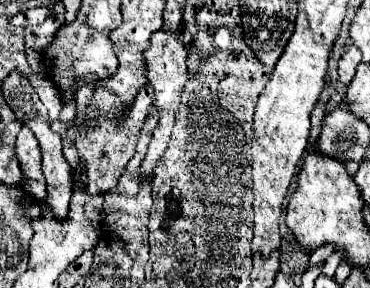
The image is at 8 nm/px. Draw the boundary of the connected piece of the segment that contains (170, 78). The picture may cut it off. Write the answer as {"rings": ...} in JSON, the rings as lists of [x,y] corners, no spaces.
{"rings":[[[182,26],[176,32],[154,32],[150,36],[150,48],[144,52],[144,56],[146,56],[146,62],[148,62],[148,82],[154,88],[154,106],[160,112],[160,122],[158,122],[154,134],[152,134],[148,154],[142,162],[144,174],[152,176],[160,156],[164,154],[164,150],[170,142],[170,132],[172,132],[172,126],[176,122],[176,112],[178,112],[178,106],[180,106],[180,94],[182,94],[182,88],[188,80],[188,70],[186,70],[188,48],[182,40]]]}

